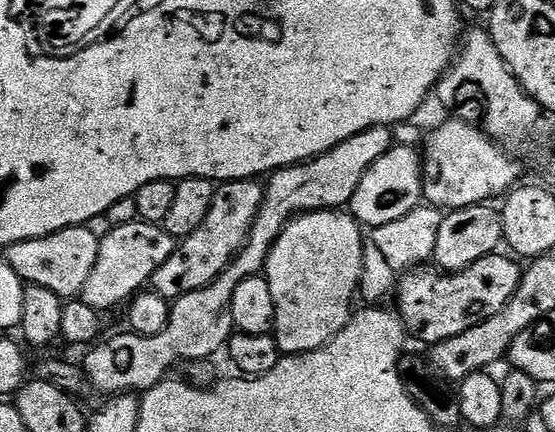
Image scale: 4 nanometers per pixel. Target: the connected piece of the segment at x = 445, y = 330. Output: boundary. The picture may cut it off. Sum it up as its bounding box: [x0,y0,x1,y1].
[396,255,523,346]

